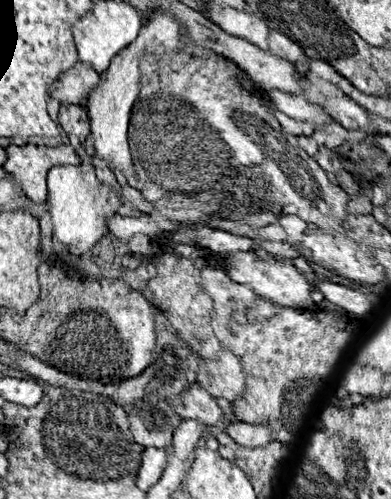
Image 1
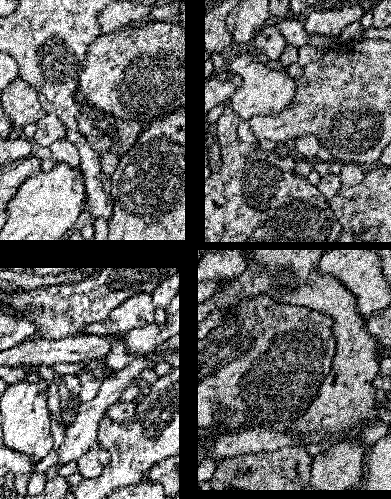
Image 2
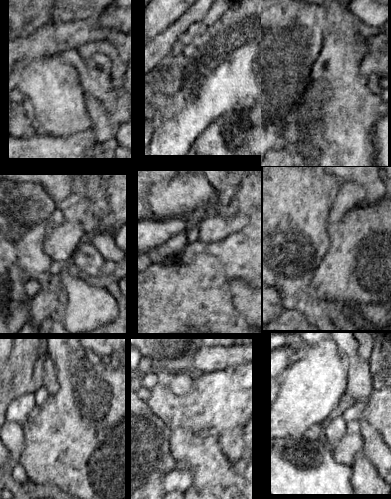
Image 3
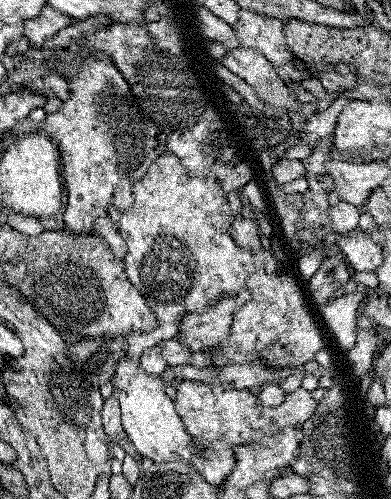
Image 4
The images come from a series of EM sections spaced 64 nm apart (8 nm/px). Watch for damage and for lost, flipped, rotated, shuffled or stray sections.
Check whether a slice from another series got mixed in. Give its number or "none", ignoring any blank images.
none

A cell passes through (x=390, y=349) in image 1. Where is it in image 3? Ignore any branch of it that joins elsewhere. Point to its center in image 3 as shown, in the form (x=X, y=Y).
(x=88, y=307)

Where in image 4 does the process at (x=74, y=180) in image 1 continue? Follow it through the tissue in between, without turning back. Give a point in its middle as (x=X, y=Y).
(x=27, y=179)

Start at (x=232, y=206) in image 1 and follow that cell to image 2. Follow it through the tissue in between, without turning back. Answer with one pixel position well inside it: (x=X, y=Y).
(x=265, y=368)

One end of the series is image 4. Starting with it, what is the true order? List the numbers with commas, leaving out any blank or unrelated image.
4, 3, 2, 1

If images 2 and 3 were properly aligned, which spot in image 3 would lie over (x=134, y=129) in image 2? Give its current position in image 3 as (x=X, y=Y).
(x=378, y=308)

